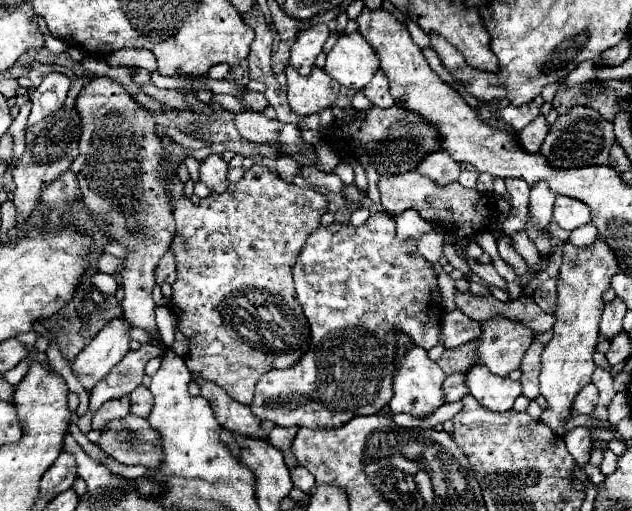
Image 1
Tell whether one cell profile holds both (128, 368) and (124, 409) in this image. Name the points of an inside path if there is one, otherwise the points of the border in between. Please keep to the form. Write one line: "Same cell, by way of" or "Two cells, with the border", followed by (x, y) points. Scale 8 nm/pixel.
Two cells, with the border (91, 429), (92, 418), (104, 402), (129, 396)

